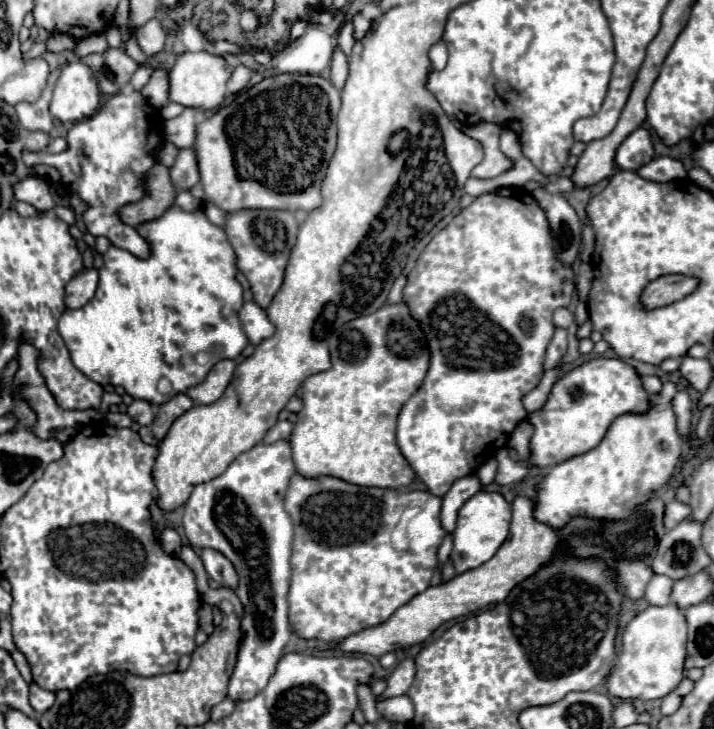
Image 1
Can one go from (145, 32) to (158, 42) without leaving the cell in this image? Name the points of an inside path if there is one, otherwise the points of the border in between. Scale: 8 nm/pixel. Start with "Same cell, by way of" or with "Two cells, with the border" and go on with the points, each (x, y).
Same cell, by way of (152, 36)

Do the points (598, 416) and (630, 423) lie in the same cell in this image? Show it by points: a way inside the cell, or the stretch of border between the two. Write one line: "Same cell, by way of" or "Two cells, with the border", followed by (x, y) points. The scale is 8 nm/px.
Two cells, with the border (565, 460), (579, 454), (585, 454), (585, 452), (596, 448), (605, 437), (611, 424), (619, 416), (648, 412), (651, 405), (651, 397)

